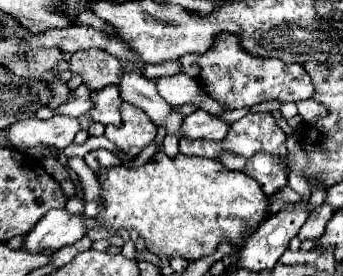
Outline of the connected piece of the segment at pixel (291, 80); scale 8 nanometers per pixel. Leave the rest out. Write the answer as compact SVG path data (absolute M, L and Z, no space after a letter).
M220 34L214 46L202 54L200 58L200 76L206 94L214 100L220 100L228 106L228 110L234 108L250 108L258 102L266 102L272 98L278 98L282 102L298 102L308 100L314 96L314 84L300 64L286 64L282 60L260 60L248 52L244 52L238 46L238 38L234 34Z

